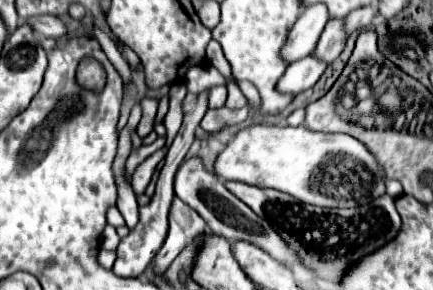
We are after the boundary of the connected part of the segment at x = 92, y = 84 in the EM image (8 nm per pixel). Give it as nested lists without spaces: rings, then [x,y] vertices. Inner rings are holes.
[[[91,58],[81,60],[81,64],[77,68],[77,84],[85,90],[101,92],[101,88],[105,86],[105,70],[101,68],[99,62],[95,62]]]

